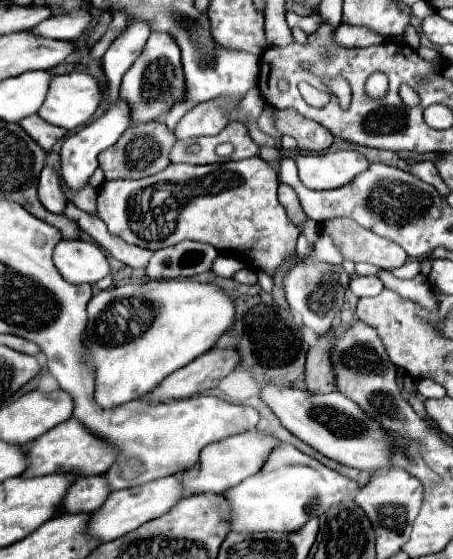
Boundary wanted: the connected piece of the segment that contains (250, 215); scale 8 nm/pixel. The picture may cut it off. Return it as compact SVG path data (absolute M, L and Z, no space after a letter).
M259 156L207 166L171 164L165 170L141 180L103 182L97 196L97 216L107 224L107 230L111 230L113 236L119 236L129 244L159 250L183 240L207 242L221 252L225 250L229 254L239 254L251 266L273 276L273 272L289 256L295 256L295 242L301 234L277 200L277 186L277 172Z

